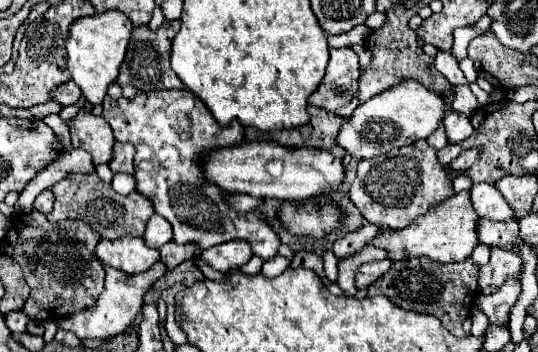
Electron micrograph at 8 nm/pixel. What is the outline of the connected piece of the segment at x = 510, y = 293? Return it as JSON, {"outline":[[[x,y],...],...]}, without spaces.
{"outline":[[[512,277],[494,295],[478,295],[478,297],[475,297],[475,302],[492,325],[504,327],[508,323],[510,309],[518,301],[520,293],[522,293],[520,279]]]}

